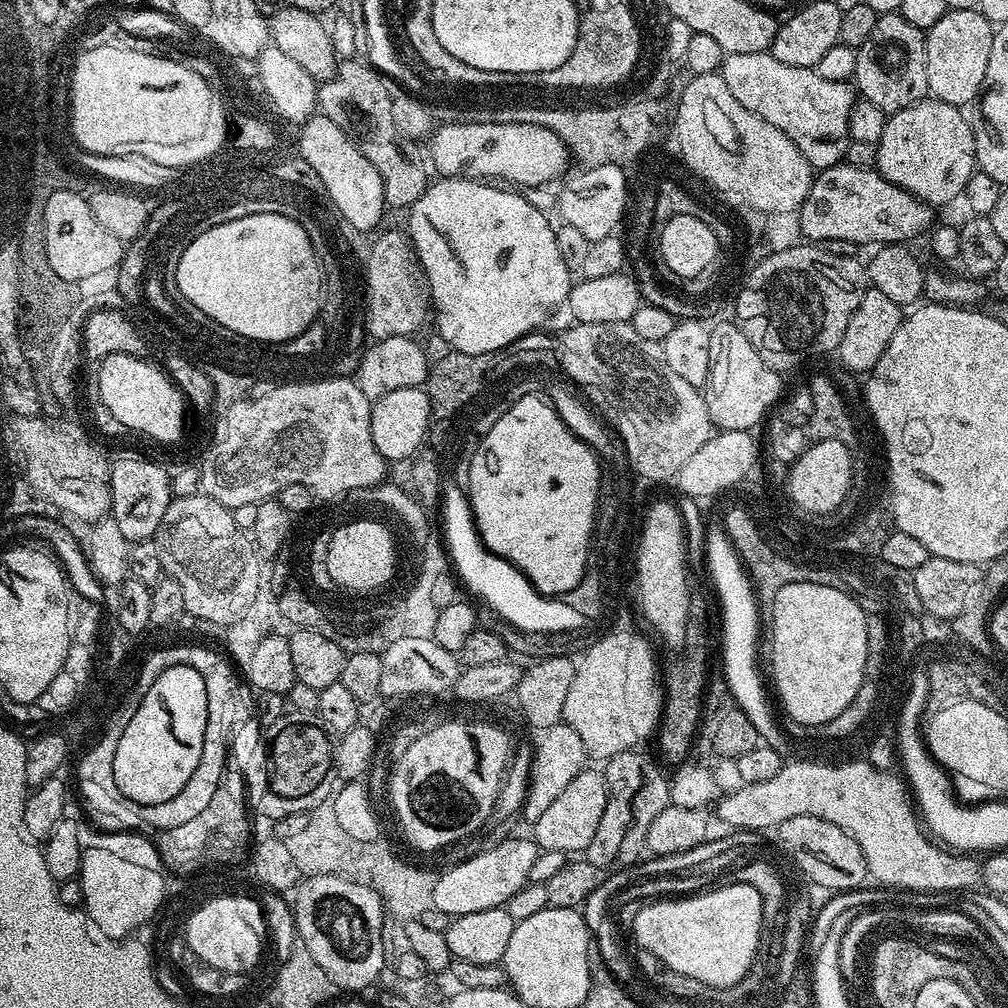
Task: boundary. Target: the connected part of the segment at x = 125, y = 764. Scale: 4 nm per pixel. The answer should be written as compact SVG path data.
M175 664L158 678L142 698L138 710L135 711L126 730L122 730L122 738L118 739L117 750L114 752L114 782L118 782L118 790L139 804L160 804L170 801L183 790L190 776L194 774L202 757L203 736L206 734L207 702L206 682L198 670L190 666Z

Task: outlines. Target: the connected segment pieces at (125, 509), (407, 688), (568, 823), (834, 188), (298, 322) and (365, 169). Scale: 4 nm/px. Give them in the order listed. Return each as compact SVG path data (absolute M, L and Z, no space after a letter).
M124 456L121 460L113 459L111 466L112 510L110 519L118 522L122 534L126 534L129 542L153 539L160 528L160 523L164 521L166 506L170 506L174 498L169 469L164 469L162 465L155 464L152 460L143 460L140 456Z
M402 637L398 639L398 642L394 642L390 645L388 649L380 653L382 658L382 690L380 691L381 697L387 698L387 696L436 696L432 698L440 698L443 692L451 693L456 687L458 678L460 677L462 671L461 661L458 659L457 653L451 652L450 650L442 650L442 646L438 646L438 642L434 642L431 637Z
M585 767L583 772L562 790L561 796L531 825L531 839L536 841L537 849L549 852L558 850L565 854L580 854L590 846L594 834L598 830L598 822L602 822L602 814L608 801L608 783L604 781L603 771Z
M841 162L815 173L805 202L798 211L800 232L805 241L845 240L858 246L904 244L933 227L933 205L894 186L875 168L859 168Z
M250 214L198 234L178 262L177 283L184 288L193 309L209 315L213 324L244 340L259 340L265 344L303 336L307 328L313 327L322 308L321 262L306 230L282 214Z
M313 115L299 132L298 154L314 170L314 174L322 178L322 186L326 186L326 194L330 194L334 206L338 206L342 218L346 218L346 222L350 222L350 226L358 230L381 227L380 219L383 218L384 212L386 213L382 178L378 170L374 170L370 158L366 158L360 147L325 116Z

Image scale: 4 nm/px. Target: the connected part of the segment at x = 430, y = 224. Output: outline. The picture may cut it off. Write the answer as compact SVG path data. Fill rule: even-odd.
M436 178L429 183L428 188L422 194L422 198L418 198L418 202L414 202L406 212L406 216L408 216L406 232L412 241L413 248L416 249L416 257L424 267L424 273L428 279L428 291L430 293L430 304L434 309L434 320L436 316L435 331L447 342L449 349L465 352L466 354L496 352L500 348L507 348L520 336L539 329L541 327L540 323L559 304L561 307L567 301L568 292L572 289L574 283L573 273L569 272L566 262L562 262L562 254L558 254L558 242L556 241L556 230L553 221L548 221L549 217L531 205L524 194L516 190L503 192L500 188L503 187L467 178Z

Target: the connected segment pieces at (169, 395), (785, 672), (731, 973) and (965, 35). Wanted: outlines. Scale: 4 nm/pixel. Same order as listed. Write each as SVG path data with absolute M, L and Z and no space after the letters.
M114 354L107 356L105 360L99 361L96 372L96 388L98 399L106 404L108 410L114 414L115 418L124 420L128 425L128 431L132 434L141 432L144 436L149 436L152 440L157 440L160 444L172 444L186 429L186 422L180 419L180 396L172 392L172 388L167 388L164 384L164 376L159 367L137 357L126 354Z
M794 582L793 585L782 587L774 596L773 618L770 623L772 629L772 676L776 679L776 692L788 711L788 716L796 726L811 724L826 724L842 714L851 704L851 700L858 694L863 684L866 658L868 657L868 624L867 618L856 597L847 591L831 589L830 586L814 585L810 582Z
M743 882L737 886L721 883L720 888L700 900L657 898L636 910L636 917L630 920L630 925L636 929L631 939L638 938L640 944L646 946L644 951L657 956L663 964L670 966L670 970L688 978L698 978L706 982L706 986L731 986L733 981L740 981L742 974L750 967L752 953L759 948L756 939L756 930L762 925L759 921L759 900L752 885Z
M950 10L934 26L927 29L926 82L929 93L942 102L965 106L981 95L986 68L990 62L990 46L994 25L979 10Z

